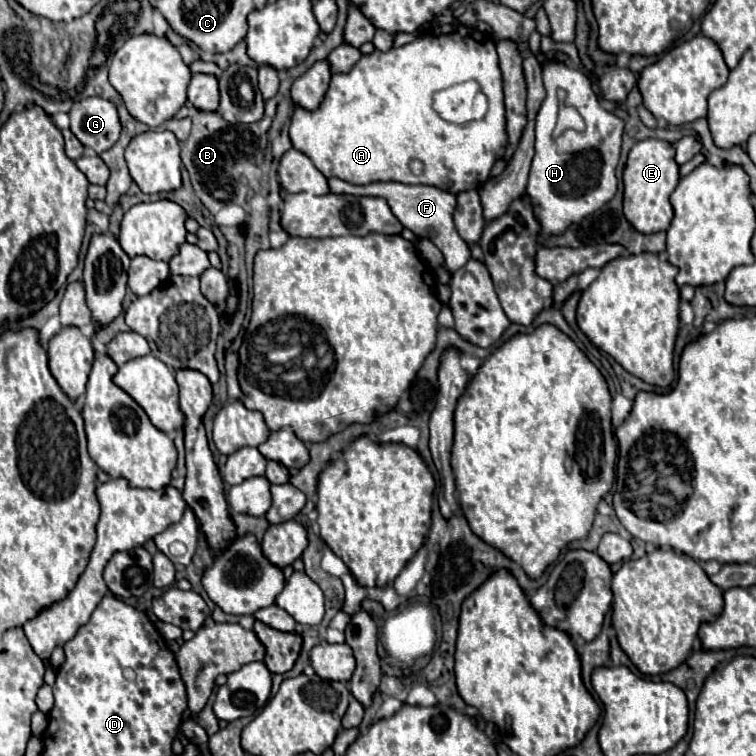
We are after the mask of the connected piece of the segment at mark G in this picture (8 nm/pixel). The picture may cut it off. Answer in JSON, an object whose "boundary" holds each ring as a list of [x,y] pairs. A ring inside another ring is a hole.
{"boundary":[[[87,97],[77,101],[71,111],[71,131],[85,145],[103,153],[111,149],[121,133],[117,109],[111,101],[101,97]]]}

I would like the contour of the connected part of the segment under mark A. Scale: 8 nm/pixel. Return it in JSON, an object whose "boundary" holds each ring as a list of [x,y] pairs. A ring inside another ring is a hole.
{"boundary":[[[441,25],[441,27],[435,27],[431,29],[429,35],[423,35],[419,39],[415,39],[413,43],[409,45],[403,45],[399,49],[391,49],[387,53],[381,53],[381,51],[373,51],[371,55],[363,55],[359,59],[359,63],[351,69],[351,73],[347,75],[333,75],[331,77],[331,85],[329,85],[329,91],[323,99],[323,103],[319,105],[317,111],[305,111],[301,107],[295,107],[295,113],[293,113],[293,119],[291,119],[291,143],[297,151],[301,151],[303,155],[307,155],[313,165],[325,175],[325,177],[339,177],[347,183],[353,183],[353,185],[369,185],[369,183],[375,183],[375,181],[399,181],[399,183],[421,183],[421,185],[433,185],[433,187],[439,187],[447,193],[461,193],[461,191],[469,191],[469,189],[479,189],[489,173],[491,173],[491,167],[497,159],[503,157],[505,153],[505,145],[507,145],[507,133],[505,133],[505,105],[503,105],[503,79],[501,79],[501,69],[499,69],[499,57],[497,57],[497,49],[495,49],[495,43],[489,35],[483,35],[481,31],[473,29],[473,27],[467,27],[467,25]],[[465,81],[475,81],[479,83],[483,95],[487,97],[487,113],[479,119],[479,121],[469,121],[467,127],[465,125],[455,125],[455,123],[449,123],[445,119],[441,119],[435,109],[433,109],[433,95],[441,89],[447,89],[451,85],[457,85],[457,83],[465,83]],[[411,159],[419,159],[425,163],[425,169],[421,175],[413,175],[409,173],[409,161]]]}

